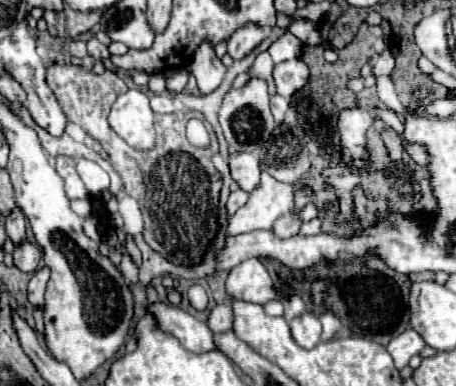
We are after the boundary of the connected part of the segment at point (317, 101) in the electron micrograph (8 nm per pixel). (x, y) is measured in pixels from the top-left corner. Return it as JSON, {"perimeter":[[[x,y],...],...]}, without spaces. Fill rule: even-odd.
{"perimeter":[[[362,23],[356,39],[340,49],[340,59],[332,65],[328,65],[322,57],[324,53],[324,47],[326,47],[326,41],[320,43],[320,45],[304,45],[302,49],[302,55],[300,59],[310,67],[310,79],[306,83],[306,87],[302,87],[300,91],[294,93],[292,97],[292,107],[296,109],[296,115],[298,115],[298,123],[306,129],[308,137],[316,143],[320,155],[328,161],[328,163],[338,163],[338,159],[342,159],[342,153],[340,153],[340,139],[338,139],[338,127],[336,127],[336,121],[338,121],[338,111],[342,109],[348,109],[348,107],[356,107],[358,105],[358,99],[356,99],[356,93],[348,89],[348,81],[354,79],[354,77],[360,77],[360,69],[364,63],[368,63],[376,51],[372,47],[374,39],[380,37],[380,27],[370,27],[366,23]]]}

